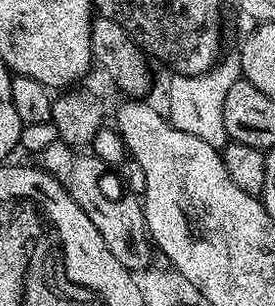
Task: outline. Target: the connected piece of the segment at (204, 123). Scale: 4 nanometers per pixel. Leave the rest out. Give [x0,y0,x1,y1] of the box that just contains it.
[168,52,243,150]

